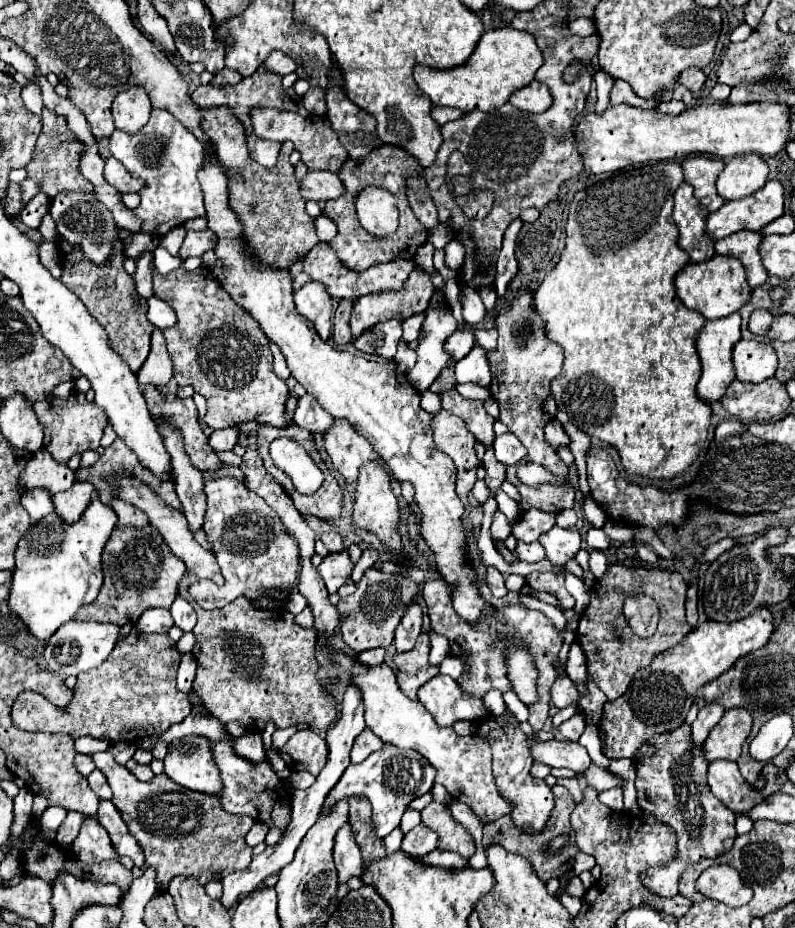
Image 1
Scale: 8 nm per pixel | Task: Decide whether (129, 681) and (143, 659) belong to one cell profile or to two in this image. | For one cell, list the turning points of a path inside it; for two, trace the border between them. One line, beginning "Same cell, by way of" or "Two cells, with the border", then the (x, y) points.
Same cell, by way of (134, 669)

